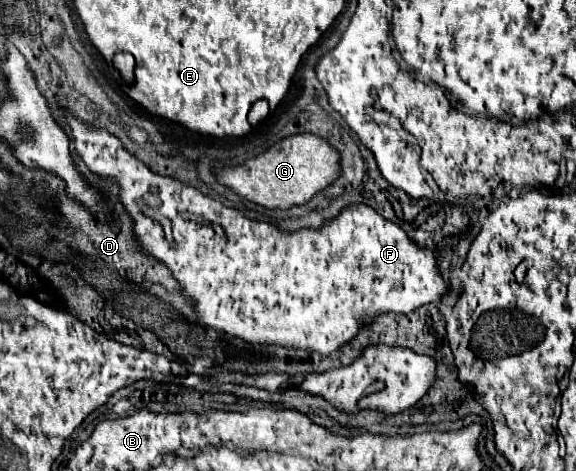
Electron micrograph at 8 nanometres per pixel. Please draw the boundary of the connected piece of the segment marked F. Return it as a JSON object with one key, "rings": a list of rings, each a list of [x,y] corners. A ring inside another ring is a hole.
{"rings":[[[65,111],[65,118],[81,160],[93,174],[109,178],[119,186],[119,200],[133,218],[135,244],[149,256],[155,256],[155,260],[159,260],[175,276],[181,286],[181,296],[193,304],[197,322],[217,334],[239,338],[249,346],[281,346],[287,350],[305,350],[331,356],[351,344],[359,330],[373,324],[373,316],[377,312],[397,312],[409,316],[425,304],[441,302],[441,298],[451,290],[449,278],[441,272],[439,256],[433,250],[415,244],[401,226],[385,220],[365,204],[345,206],[335,218],[323,222],[319,228],[287,232],[275,224],[251,220],[175,178],[151,172],[147,164],[125,150],[117,136],[75,118],[71,112]],[[229,228],[233,228],[233,242],[228,242]]]}

